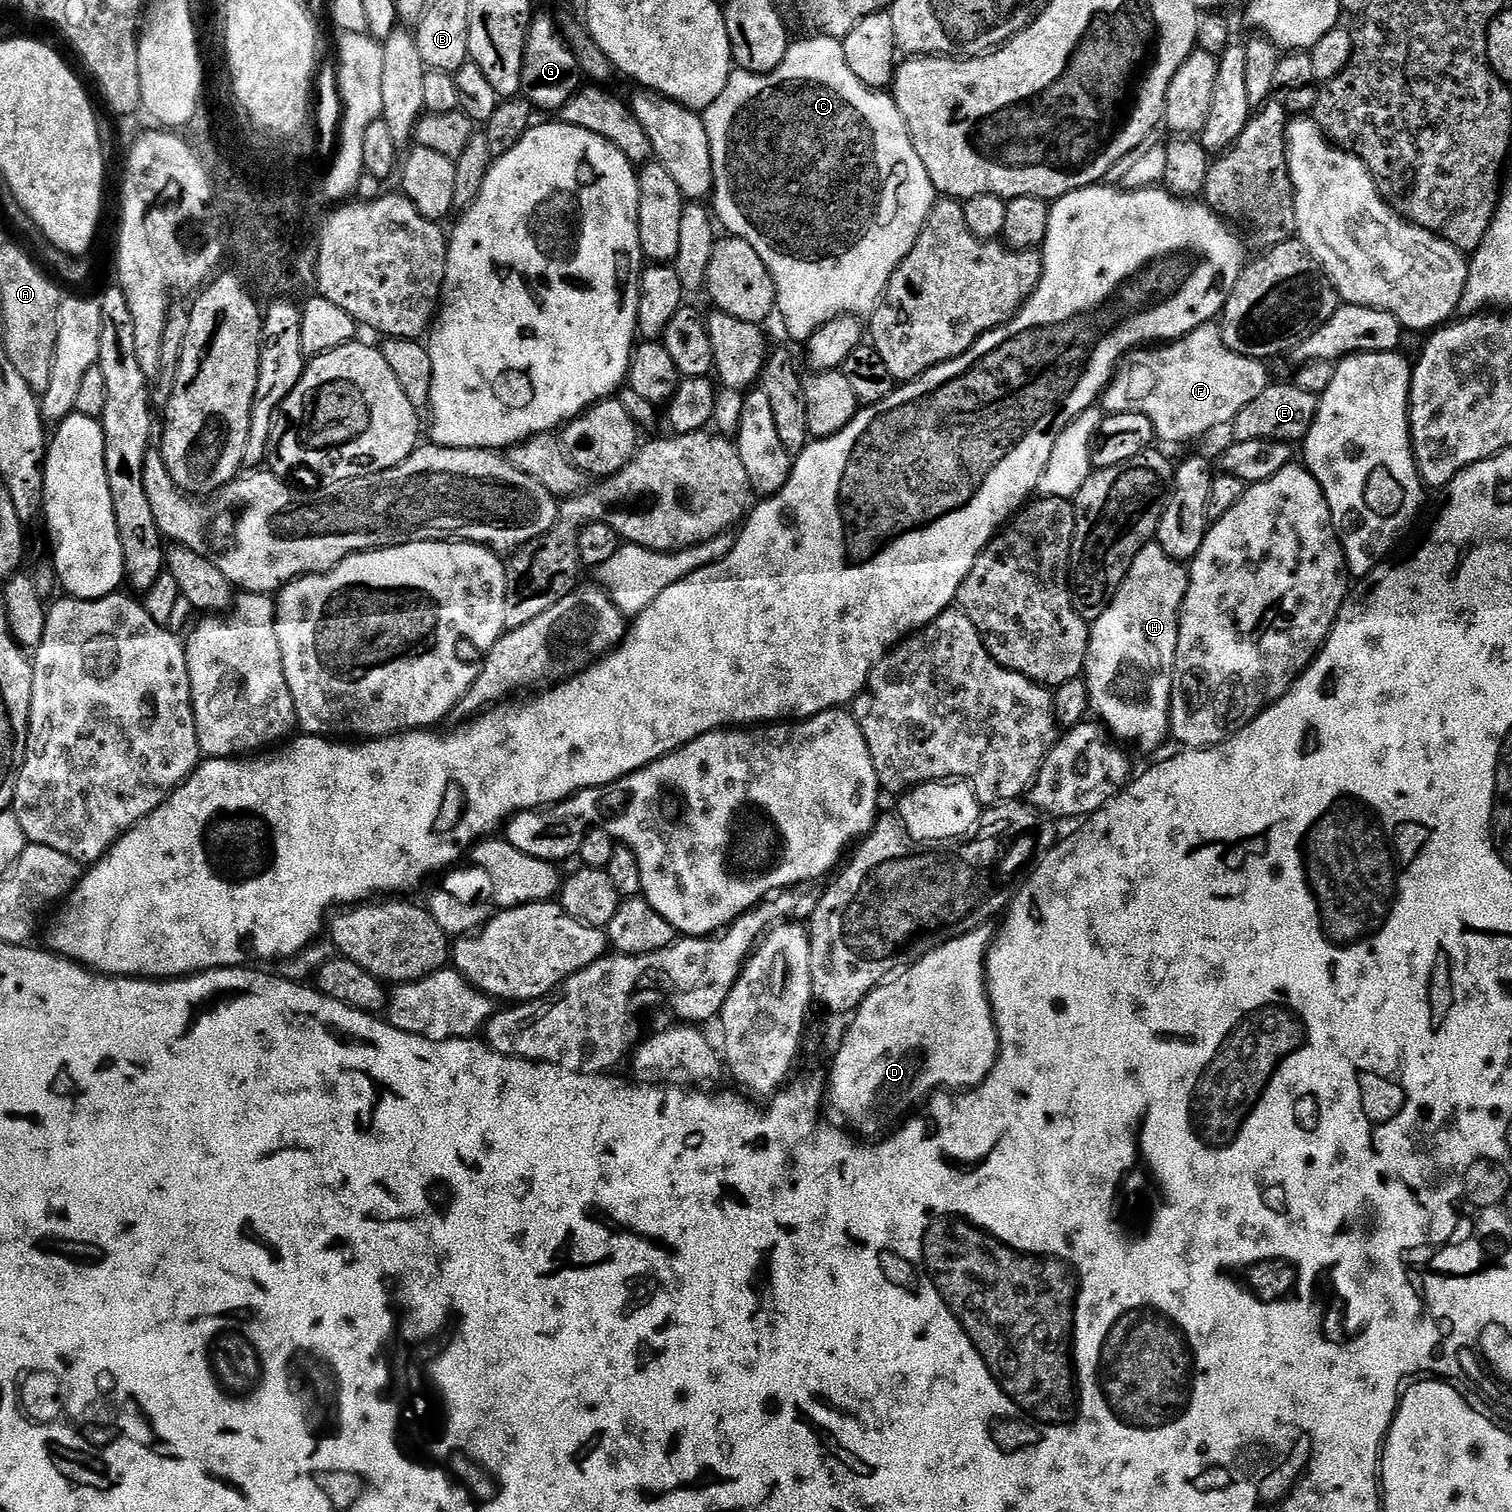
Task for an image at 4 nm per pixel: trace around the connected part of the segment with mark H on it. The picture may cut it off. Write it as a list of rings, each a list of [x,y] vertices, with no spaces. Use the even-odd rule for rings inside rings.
[[[1153,542],[1137,554],[1116,597],[1098,619],[1091,621],[1088,653],[1082,673],[1088,691],[1088,711],[1117,741],[1129,740],[1140,748],[1156,748],[1164,739],[1169,739],[1172,667],[1176,665],[1180,608],[1187,589],[1188,568],[1181,561],[1171,560],[1160,545]]]

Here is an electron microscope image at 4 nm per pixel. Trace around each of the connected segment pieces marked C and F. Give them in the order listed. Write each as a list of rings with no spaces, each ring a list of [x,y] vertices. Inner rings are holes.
[[[821,34],[814,36],[813,40],[789,43],[786,58],[782,58],[782,66],[765,76],[743,70],[733,71],[732,77],[726,82],[726,90],[722,90],[716,101],[702,112],[706,134],[710,138],[714,176],[710,204],[714,209],[715,219],[722,228],[724,223],[723,231],[727,235],[742,238],[750,242],[754,250],[758,250],[758,258],[766,262],[766,270],[770,270],[774,278],[778,316],[780,312],[785,330],[800,342],[807,342],[816,328],[821,328],[834,318],[850,315],[864,318],[875,309],[890,278],[906,258],[906,254],[914,250],[914,242],[938,199],[937,190],[930,182],[930,174],[926,174],[926,166],[922,166],[922,158],[918,158],[918,150],[914,150],[914,142],[895,100],[887,91],[867,88],[862,82],[858,82],[858,78],[854,78],[854,70],[846,66],[844,46],[839,39]]]
[[[1209,322],[1198,326],[1193,332],[1188,332],[1181,336],[1178,340],[1161,343],[1159,346],[1149,347],[1147,350],[1133,350],[1124,357],[1116,366],[1116,374],[1112,377],[1107,388],[1104,390],[1102,397],[1102,407],[1108,414],[1146,414],[1146,418],[1150,418],[1150,422],[1156,431],[1156,440],[1162,442],[1165,440],[1168,444],[1184,444],[1187,440],[1196,440],[1199,436],[1204,436],[1207,432],[1215,430],[1219,424],[1224,426],[1231,425],[1232,420],[1242,410],[1242,406],[1250,406],[1250,402],[1254,402],[1254,398],[1258,398],[1258,394],[1262,394],[1262,390],[1266,390],[1270,383],[1270,377],[1263,363],[1258,360],[1251,360],[1249,356],[1242,354],[1234,354],[1234,350],[1230,350],[1222,342],[1219,327],[1215,323]]]

